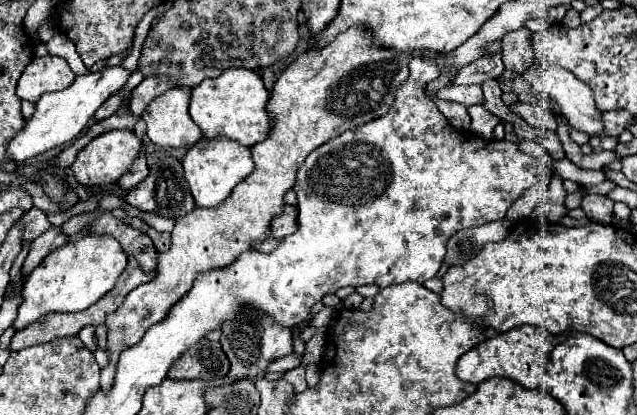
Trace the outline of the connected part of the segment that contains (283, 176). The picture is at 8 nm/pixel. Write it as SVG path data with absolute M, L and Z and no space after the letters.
M354 26L338 34L324 48L310 48L300 54L282 72L268 102L274 126L266 140L250 148L254 172L234 188L230 200L226 200L222 208L194 208L190 214L178 218L172 230L170 250L158 256L156 278L134 288L118 310L106 316L106 352L110 362L100 371L100 388L104 392L114 384L118 356L126 348L138 344L152 324L158 324L168 316L170 306L192 288L198 274L226 268L242 252L252 250L254 244L270 238L270 222L274 216L282 214L284 194L296 184L296 172L312 150L344 130L358 128L388 112L398 84L410 74L410 58L412 56L398 56L396 52L382 52L382 48L370 48L366 28Z

